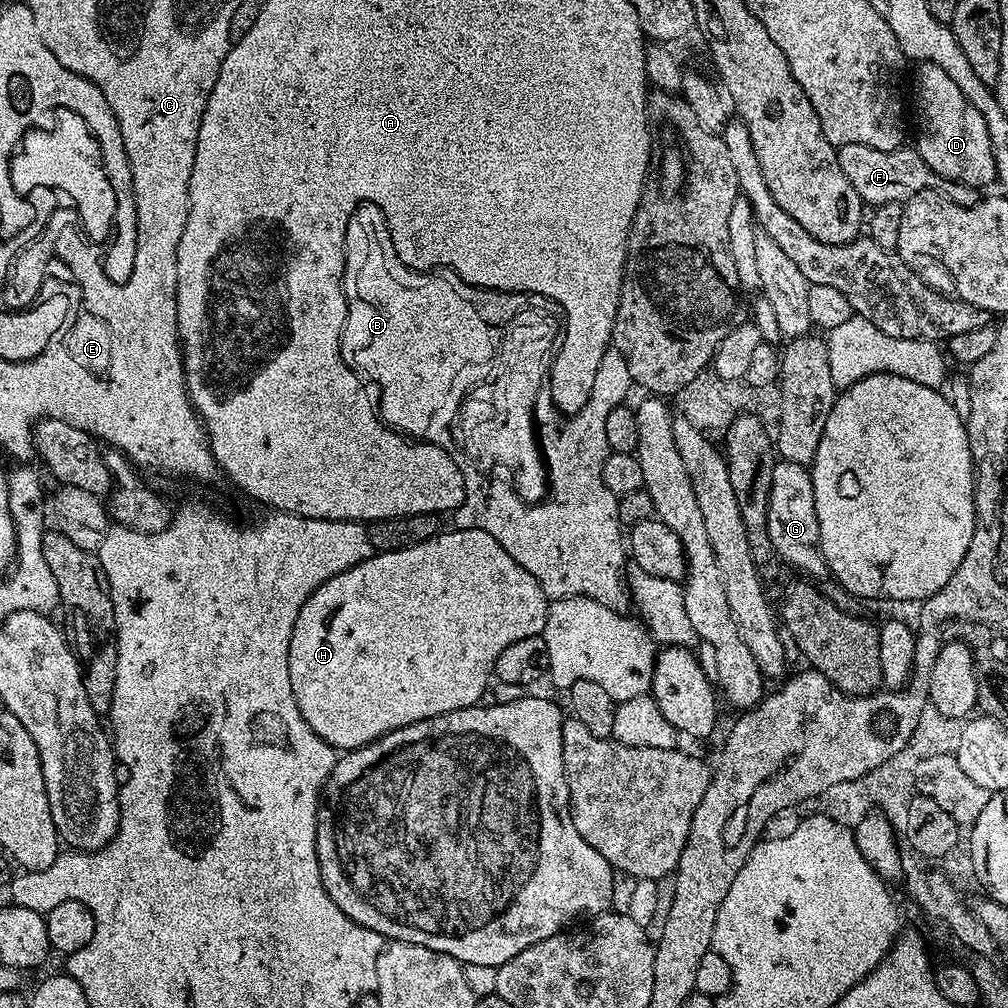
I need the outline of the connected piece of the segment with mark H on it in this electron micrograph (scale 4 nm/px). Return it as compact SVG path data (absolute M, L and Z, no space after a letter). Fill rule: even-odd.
M456 528L451 531L452 532L441 530L434 538L430 538L426 542L418 542L418 546L410 546L406 550L376 552L370 558L358 562L358 566L350 566L350 570L342 570L342 574L334 574L334 578L322 582L322 586L318 586L318 590L314 590L314 594L310 594L306 598L302 610L298 610L298 622L294 622L294 634L290 634L290 658L288 659L290 690L294 690L294 702L298 702L298 710L302 714L304 721L310 726L310 730L314 734L318 734L318 738L322 738L326 741L331 748L337 750L361 748L367 744L372 744L378 737L384 736L387 732L405 728L414 722L433 720L436 716L441 716L447 712L479 705L481 701L483 701L480 699L483 698L484 691L488 688L488 679L490 681L493 679L496 663L498 662L498 654L502 654L502 650L506 650L506 646L514 646L514 642L522 642L522 638L539 636L543 633L544 627L546 626L546 614L548 613L550 601L542 590L542 586L538 586L538 578L534 578L534 574L530 574L530 570L522 570L522 566L518 566L518 562L514 562L514 558L510 558L510 554L506 554L506 550L502 550L502 546L498 546L498 542L494 542L494 538L490 538L490 534L486 534L486 530L482 530L481 528Z

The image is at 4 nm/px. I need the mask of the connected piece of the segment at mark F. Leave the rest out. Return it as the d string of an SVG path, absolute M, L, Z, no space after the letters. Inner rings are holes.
M842 144L837 147L836 153L838 166L842 166L842 174L850 178L850 186L858 190L860 199L866 204L907 202L914 193L922 190L940 192L946 198L950 198L950 202L958 202L958 206L974 206L982 199L981 189L934 174L934 170L926 166L924 159L912 146L901 146L889 152L883 152L861 144Z

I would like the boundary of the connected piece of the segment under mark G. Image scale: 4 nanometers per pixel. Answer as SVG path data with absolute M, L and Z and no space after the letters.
M780 460L772 475L770 502L766 526L770 530L770 542L774 542L777 557L785 565L797 568L797 573L808 578L824 578L829 575L828 565L820 549L818 514L814 510L814 486L812 473L803 464Z

